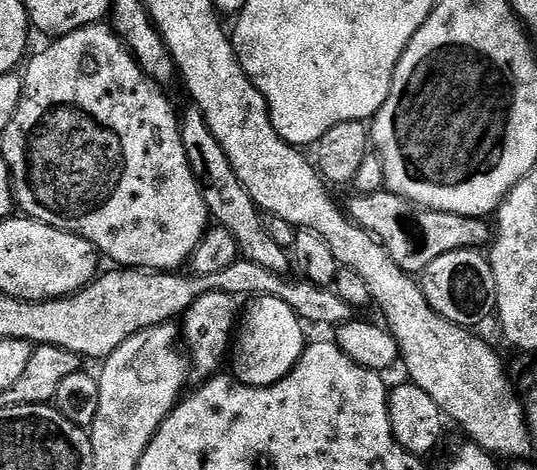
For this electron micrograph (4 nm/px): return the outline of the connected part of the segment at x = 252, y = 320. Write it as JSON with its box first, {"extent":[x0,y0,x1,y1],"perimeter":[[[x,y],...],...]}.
{"extent":[230,296,306,386],"perimeter":[[[272,296],[253,298],[243,308],[230,353],[231,374],[239,384],[270,386],[294,369],[306,346],[302,322],[283,300]]]}

